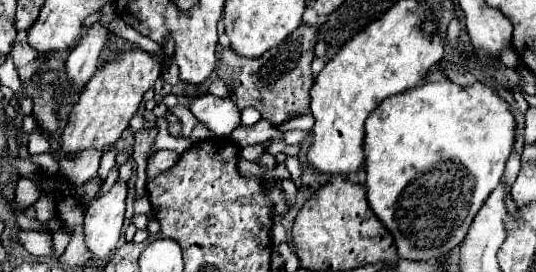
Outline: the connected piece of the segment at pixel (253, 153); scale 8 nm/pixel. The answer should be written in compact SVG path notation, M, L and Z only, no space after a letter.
M269 139L264 143L259 143L256 145L241 148L240 155L242 158L244 157L246 160L255 161L263 155L264 151L267 150L271 142L272 140Z

